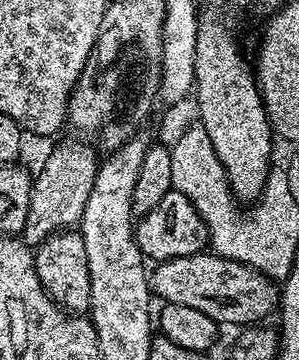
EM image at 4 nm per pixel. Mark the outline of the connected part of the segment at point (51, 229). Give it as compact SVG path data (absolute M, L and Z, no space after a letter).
M64 142L61 146L54 147L49 152L44 167L38 172L35 171L32 191L30 192L30 208L22 235L23 241L27 242L29 247L35 248L41 242L45 242L51 234L58 234L61 230L75 227L86 212L86 200L90 200L90 188L94 188L94 180L100 167L98 157L96 158L96 154L98 155L97 147L92 146L87 146L84 142Z

